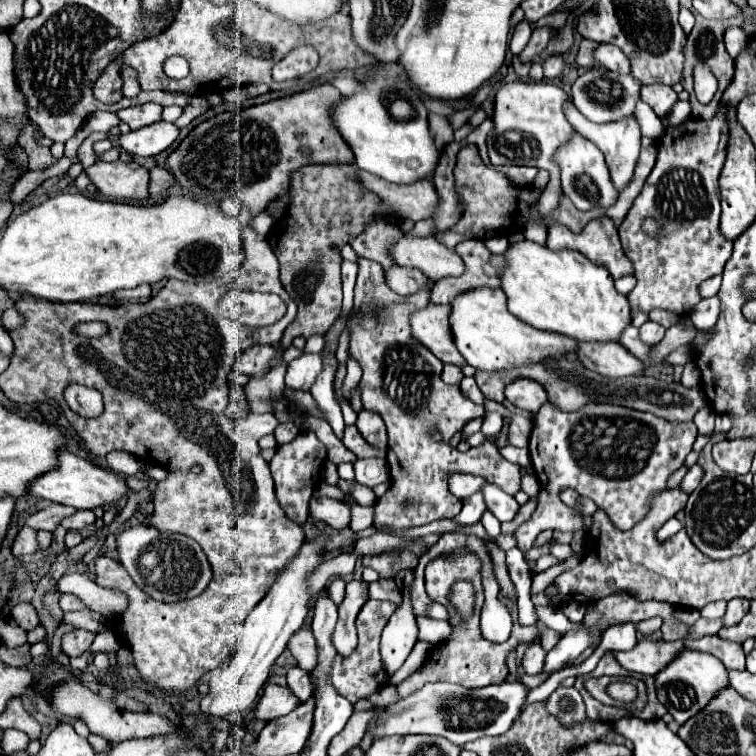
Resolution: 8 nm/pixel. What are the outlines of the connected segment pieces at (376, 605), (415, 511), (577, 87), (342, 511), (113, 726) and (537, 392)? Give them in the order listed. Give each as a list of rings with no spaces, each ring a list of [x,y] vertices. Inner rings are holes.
[[[368,600],[358,618],[356,618],[356,628],[358,628],[358,646],[352,652],[350,658],[342,658],[338,656],[338,660],[334,662],[334,672],[330,674],[330,678],[334,680],[334,688],[338,688],[338,692],[342,692],[342,696],[346,696],[352,704],[356,704],[358,700],[370,696],[372,692],[376,692],[384,680],[386,680],[386,670],[382,666],[380,660],[380,634],[384,630],[384,626],[388,624],[388,618],[392,616],[392,612],[396,610],[396,606],[392,602],[380,602],[380,600]]]
[[[358,258],[358,266],[354,308],[348,318],[348,324],[352,324],[348,354],[364,372],[360,380],[362,406],[378,412],[388,428],[388,464],[394,482],[392,488],[376,500],[374,528],[414,528],[440,518],[456,518],[462,502],[448,490],[448,478],[452,474],[486,477],[488,482],[498,484],[514,496],[520,490],[520,466],[502,458],[495,443],[486,440],[483,445],[466,452],[448,448],[448,440],[470,420],[484,416],[484,406],[464,396],[460,386],[444,384],[440,380],[442,362],[410,336],[410,312],[426,306],[430,300],[426,300],[426,296],[406,298],[392,292],[382,278],[382,266],[374,260]],[[368,312],[376,314],[378,326],[374,330],[362,328],[362,320]],[[432,430],[441,433],[441,442],[430,438]],[[406,500],[414,500],[414,506],[408,510],[402,508],[402,502]]]
[[[590,68],[582,74],[574,84],[570,98],[574,106],[592,122],[618,122],[634,114],[634,108],[640,100],[640,82],[632,74],[620,72],[602,72],[598,68]]]
[[[312,496],[310,498],[310,516],[314,520],[320,520],[336,530],[342,530],[350,524],[350,508],[340,502],[326,496]]]
[[[64,682],[52,690],[52,708],[68,718],[80,718],[88,724],[92,734],[106,738],[108,742],[124,742],[130,738],[146,738],[152,734],[168,734],[174,730],[174,724],[160,714],[152,712],[130,712],[126,708],[118,708],[112,700],[104,700],[98,694],[92,694],[78,682]]]
[[[518,378],[512,384],[508,384],[506,386],[506,398],[514,406],[524,408],[528,412],[540,410],[540,406],[548,400],[544,388],[536,380],[530,380],[530,378]]]

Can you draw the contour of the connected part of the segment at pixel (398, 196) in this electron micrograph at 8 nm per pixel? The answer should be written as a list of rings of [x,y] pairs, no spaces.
[[[358,170],[356,180],[382,204],[390,206],[396,216],[412,218],[414,222],[418,222],[434,214],[434,204],[438,202],[438,196],[430,180],[416,180],[412,184],[392,184],[366,170]]]

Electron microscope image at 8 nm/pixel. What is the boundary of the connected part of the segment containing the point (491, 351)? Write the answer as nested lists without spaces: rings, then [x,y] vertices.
[[[474,288],[458,294],[450,302],[448,324],[458,352],[470,366],[478,370],[496,372],[540,362],[548,356],[576,356],[576,340],[536,330],[530,324],[518,320],[514,314],[510,314],[506,308],[506,296],[500,288]]]

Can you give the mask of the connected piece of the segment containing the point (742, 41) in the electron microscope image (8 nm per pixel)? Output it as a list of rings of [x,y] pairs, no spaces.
[[[732,26],[724,32],[724,44],[726,44],[726,50],[732,58],[736,58],[738,52],[742,52],[742,48],[748,44],[748,36],[744,34],[742,28],[738,26]]]

